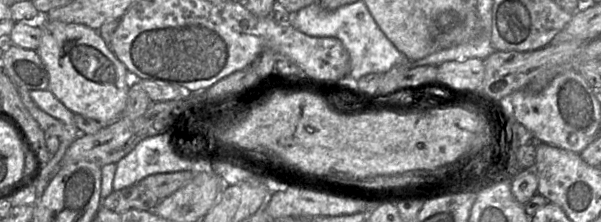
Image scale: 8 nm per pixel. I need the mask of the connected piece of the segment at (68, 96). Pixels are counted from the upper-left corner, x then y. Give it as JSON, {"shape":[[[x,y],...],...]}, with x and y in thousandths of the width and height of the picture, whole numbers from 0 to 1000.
{"shape":[[[68,72],[70,176],[62,239],[65,243],[82,342],[80,405],[123,514],[181,559],[196,536],[206,505],[216,392],[210,369],[211,306],[201,284],[183,207],[161,135],[138,108],[111,108],[82,95]]]}

